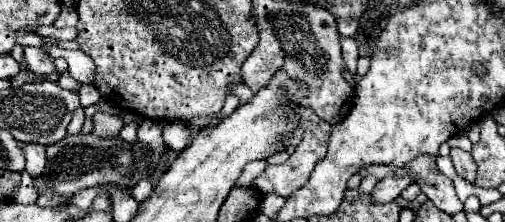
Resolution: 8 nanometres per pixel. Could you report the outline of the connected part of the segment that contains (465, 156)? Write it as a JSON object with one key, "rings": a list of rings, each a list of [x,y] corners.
{"rings":[[[452,148],[450,150],[450,158],[454,162],[454,168],[456,168],[458,176],[462,176],[468,182],[476,180],[476,162],[474,162],[470,152],[464,152],[460,148]]]}

